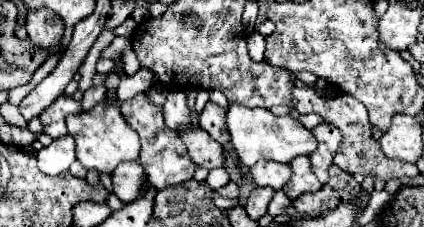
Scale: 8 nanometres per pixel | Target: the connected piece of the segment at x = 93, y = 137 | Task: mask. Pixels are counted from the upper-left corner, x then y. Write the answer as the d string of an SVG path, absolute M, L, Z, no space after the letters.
M98 105L88 113L70 115L66 119L68 133L74 137L76 143L76 159L84 165L84 169L94 169L100 175L112 173L118 163L122 161L136 161L140 153L140 139L138 133L128 127L120 109L116 105Z

